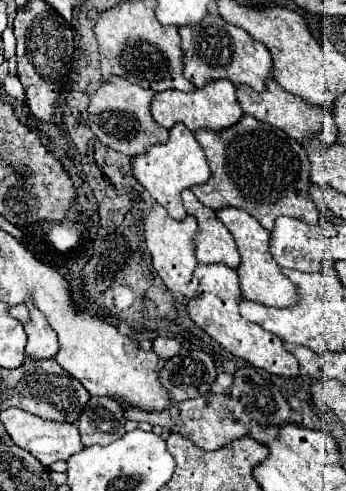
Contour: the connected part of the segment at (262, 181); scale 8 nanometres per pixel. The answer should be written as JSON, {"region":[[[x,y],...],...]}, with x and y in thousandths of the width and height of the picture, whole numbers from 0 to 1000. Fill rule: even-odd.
{"region":[[[702,234],[673,259],[645,267],[587,263],[564,271],[564,283],[587,299],[610,344],[598,373],[552,381],[587,418],[610,426],[691,422],[731,438],[772,470],[789,466],[806,438],[853,442],[887,458],[922,454],[922,430],[887,393],[899,332],[887,308],[847,279],[725,234]]]}

